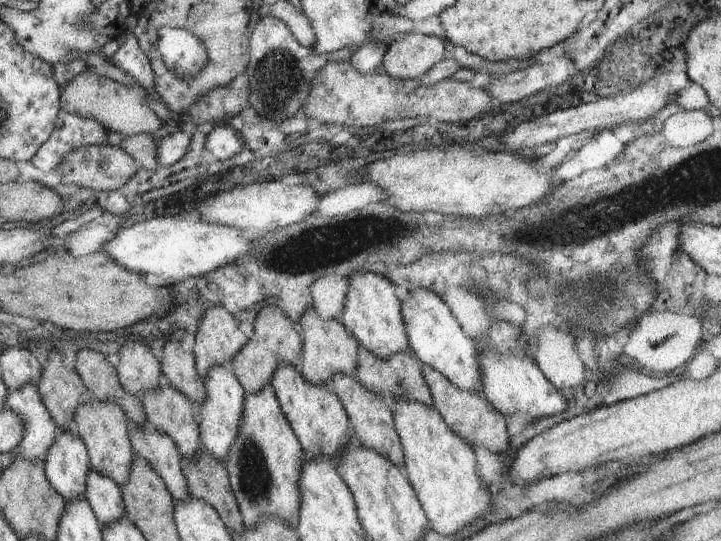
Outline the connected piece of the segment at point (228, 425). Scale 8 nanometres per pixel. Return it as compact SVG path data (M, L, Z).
M227 365L210 366L203 383L206 400L202 404L196 404L193 408L194 418L200 431L200 443L218 462L224 463L228 460L228 452L230 452L234 438L238 436L238 430L240 430L245 390Z

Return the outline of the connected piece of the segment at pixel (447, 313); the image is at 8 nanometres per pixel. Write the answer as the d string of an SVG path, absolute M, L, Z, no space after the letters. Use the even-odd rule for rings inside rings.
M416 286L408 292L409 297L401 302L401 311L406 325L406 334L412 352L421 364L426 364L444 374L454 386L466 392L478 392L482 395L482 374L478 364L477 345L470 340L451 308L436 292L430 292L422 286Z

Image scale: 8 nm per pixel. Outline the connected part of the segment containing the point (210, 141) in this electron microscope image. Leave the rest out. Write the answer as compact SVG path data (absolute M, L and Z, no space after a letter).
M227 123L215 125L207 133L205 147L217 160L224 162L228 158L239 156L246 141L245 134L241 134Z

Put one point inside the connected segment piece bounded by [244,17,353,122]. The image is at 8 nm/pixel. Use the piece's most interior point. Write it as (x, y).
(280, 72)

